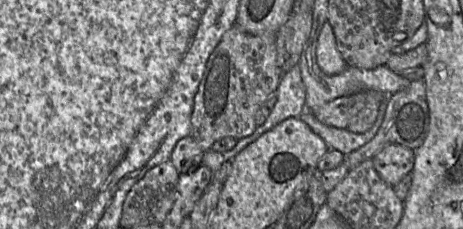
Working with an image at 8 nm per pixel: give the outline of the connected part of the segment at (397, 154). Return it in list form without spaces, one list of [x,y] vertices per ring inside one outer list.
[[[392,143],[386,145],[372,158],[378,175],[391,186],[396,185],[405,175],[410,174],[415,151],[403,145]]]

